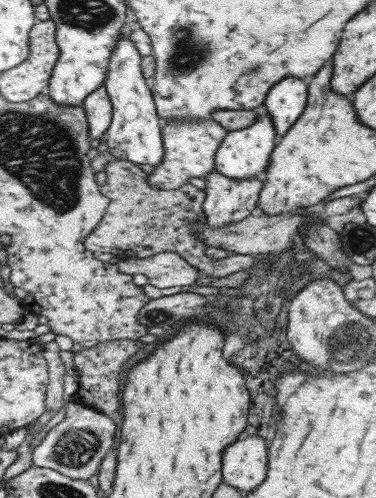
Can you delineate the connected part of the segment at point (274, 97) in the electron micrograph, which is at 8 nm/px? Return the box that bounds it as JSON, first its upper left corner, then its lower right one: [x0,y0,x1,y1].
[263,78,307,139]

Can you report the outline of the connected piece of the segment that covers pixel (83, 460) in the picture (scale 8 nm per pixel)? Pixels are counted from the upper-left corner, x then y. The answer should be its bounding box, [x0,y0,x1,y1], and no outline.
[31,398,113,480]

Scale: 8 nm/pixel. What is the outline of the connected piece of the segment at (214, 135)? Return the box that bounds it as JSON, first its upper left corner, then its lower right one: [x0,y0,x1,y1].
[147,119,226,191]

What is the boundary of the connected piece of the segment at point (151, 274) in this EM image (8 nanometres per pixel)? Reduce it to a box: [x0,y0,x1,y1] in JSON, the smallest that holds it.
[116,251,200,288]

